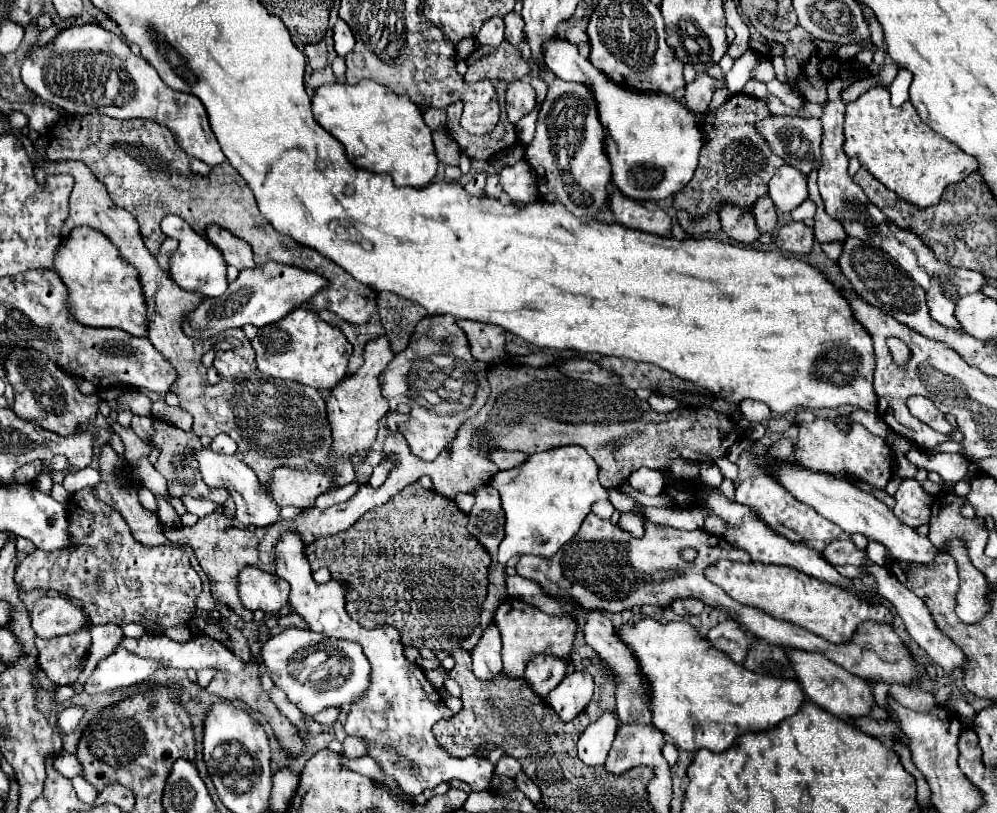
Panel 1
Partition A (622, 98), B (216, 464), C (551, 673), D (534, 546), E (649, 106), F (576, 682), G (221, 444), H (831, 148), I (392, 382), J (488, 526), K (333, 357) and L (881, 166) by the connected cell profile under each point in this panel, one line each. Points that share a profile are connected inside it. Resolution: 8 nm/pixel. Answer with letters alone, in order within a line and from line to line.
A E
B
C
D
F
G
H
I
J
K
L

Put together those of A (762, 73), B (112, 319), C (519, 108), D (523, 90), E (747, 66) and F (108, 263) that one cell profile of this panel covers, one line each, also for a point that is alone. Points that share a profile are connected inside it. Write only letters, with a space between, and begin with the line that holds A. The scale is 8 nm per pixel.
A
B F
C D
E

